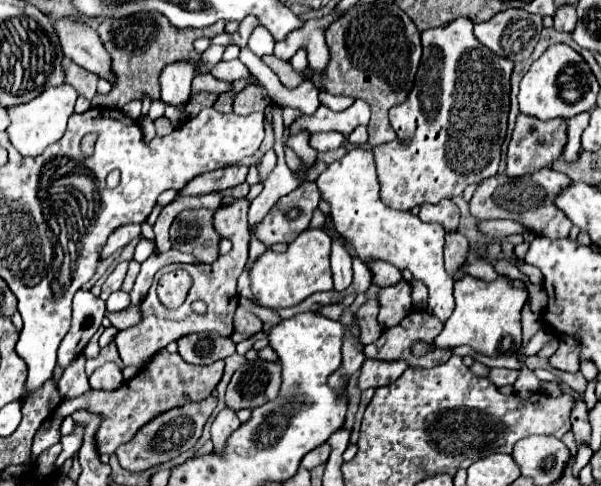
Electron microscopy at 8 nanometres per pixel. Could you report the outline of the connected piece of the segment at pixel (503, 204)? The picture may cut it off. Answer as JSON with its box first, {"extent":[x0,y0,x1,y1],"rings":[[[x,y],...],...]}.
{"extent":[471,167,573,239],"rings":[[[549,167],[533,173],[533,175],[523,175],[523,177],[507,177],[505,173],[497,173],[485,181],[479,183],[471,197],[471,215],[477,219],[513,219],[529,227],[533,233],[549,237],[549,239],[563,239],[569,235],[573,223],[561,215],[559,209],[553,205],[553,197],[569,185],[569,177],[563,173],[557,173]]]}

